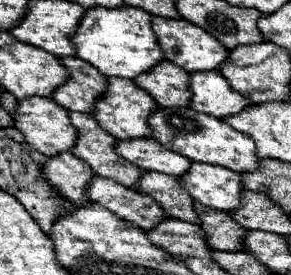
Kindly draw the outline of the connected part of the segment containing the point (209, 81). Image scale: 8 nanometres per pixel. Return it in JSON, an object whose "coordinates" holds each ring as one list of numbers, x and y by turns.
{"coordinates":[[220,71,190,73,190,89,194,93,190,107,220,119,236,115,254,105,248,97,234,91]]}

